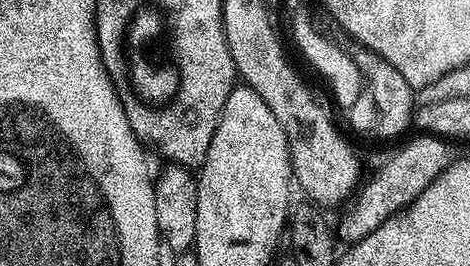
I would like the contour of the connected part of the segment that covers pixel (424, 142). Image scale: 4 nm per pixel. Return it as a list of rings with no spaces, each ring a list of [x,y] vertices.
[[[420,133],[415,137],[417,139],[410,140],[401,151],[394,152],[369,179],[367,176],[355,192],[350,205],[339,212],[338,235],[343,242],[345,239],[345,244],[362,241],[362,237],[374,233],[374,229],[378,229],[378,225],[385,223],[391,215],[409,207],[448,168],[449,163],[453,162],[454,154],[448,148],[451,147],[449,140],[427,133]]]

